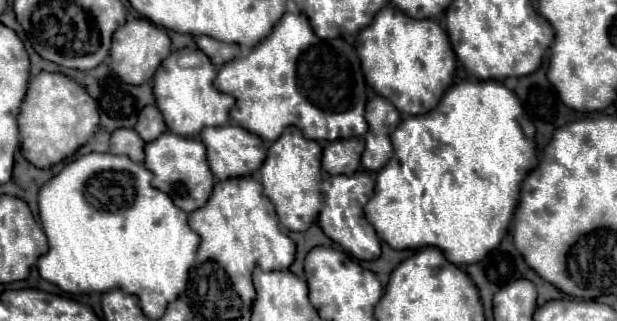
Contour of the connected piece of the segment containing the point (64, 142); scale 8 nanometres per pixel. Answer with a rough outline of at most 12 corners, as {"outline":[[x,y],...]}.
{"outline":[[40,72],[18,114],[24,158],[50,168],[98,128],[72,78]]}

